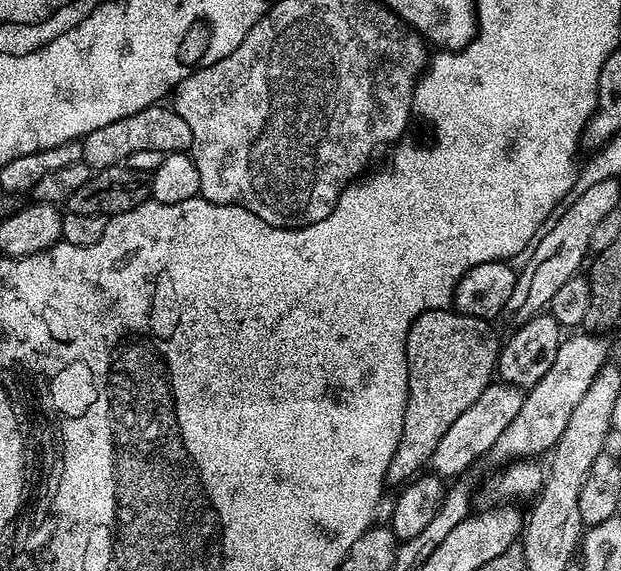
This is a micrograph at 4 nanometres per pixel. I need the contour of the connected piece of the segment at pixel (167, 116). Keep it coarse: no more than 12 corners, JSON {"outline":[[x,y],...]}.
{"outline":[[170,105],[132,113],[81,140],[97,173],[132,153],[186,153],[192,129]]}

